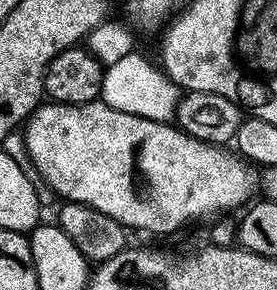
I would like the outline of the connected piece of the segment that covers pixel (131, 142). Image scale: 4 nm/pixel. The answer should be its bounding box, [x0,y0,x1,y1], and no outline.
[23,101,259,235]

